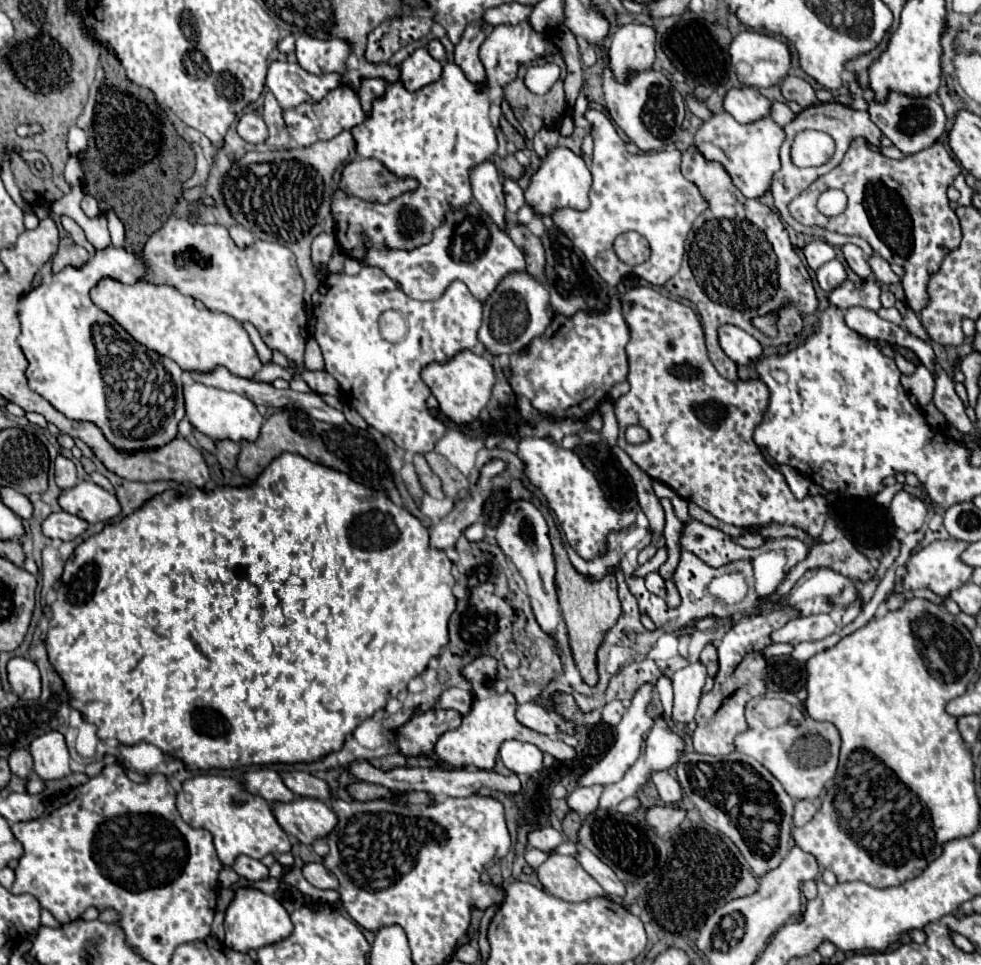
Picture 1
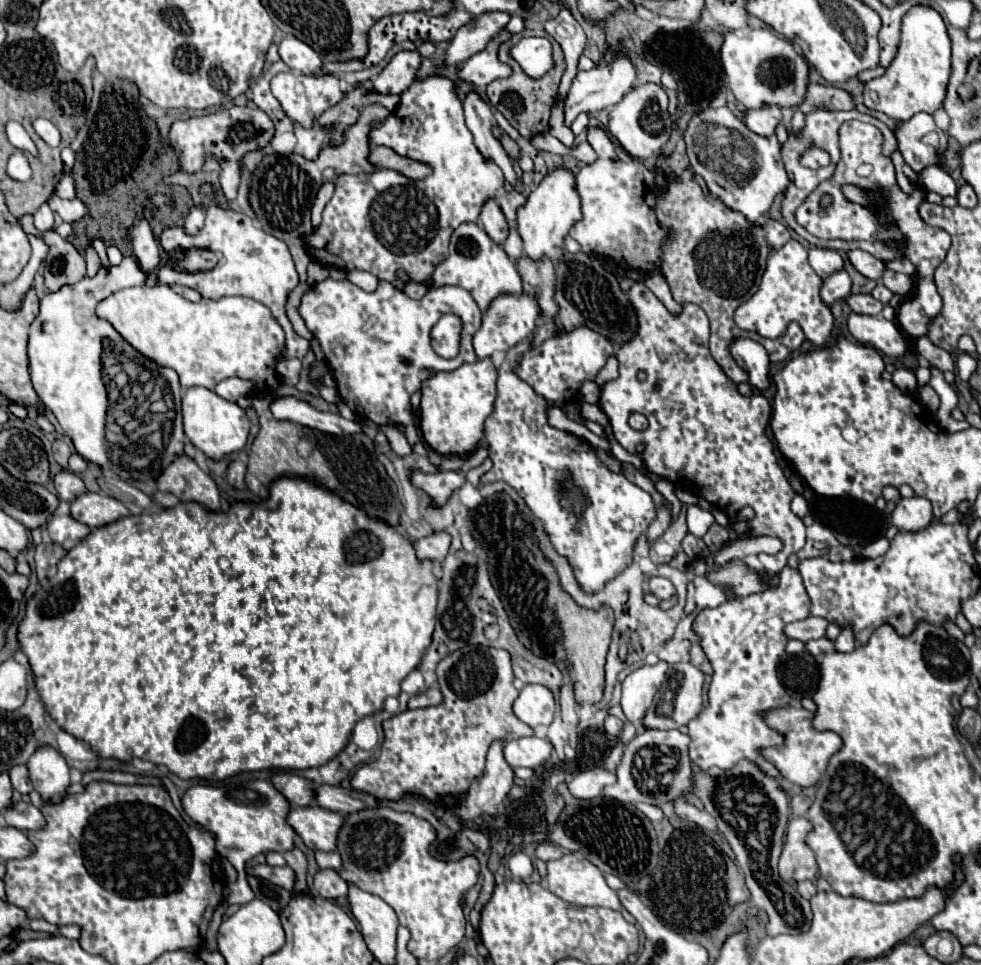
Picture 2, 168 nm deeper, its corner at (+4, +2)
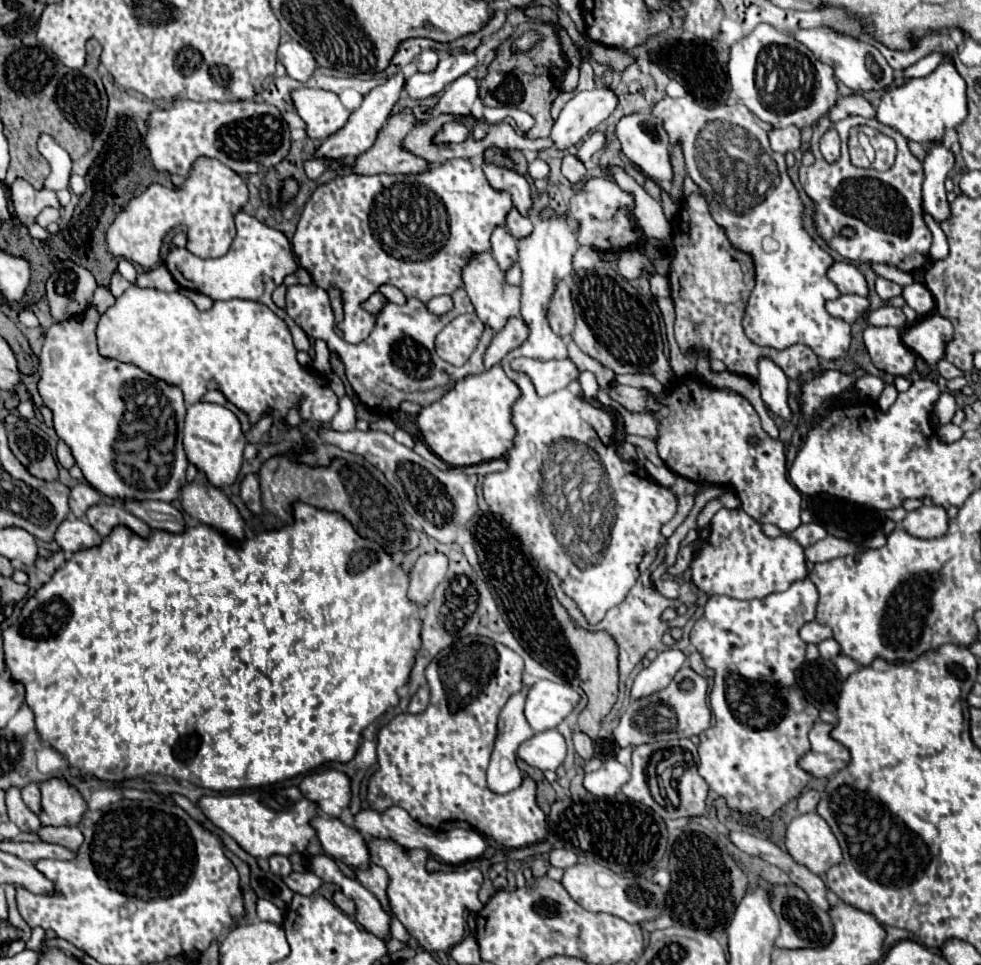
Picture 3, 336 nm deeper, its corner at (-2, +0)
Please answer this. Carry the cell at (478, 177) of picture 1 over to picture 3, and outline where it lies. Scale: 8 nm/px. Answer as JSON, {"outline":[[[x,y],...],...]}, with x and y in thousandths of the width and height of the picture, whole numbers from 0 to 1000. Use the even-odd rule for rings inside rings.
{"outline":[[[507,234],[501,245],[501,261],[513,280],[519,280],[527,272],[527,249],[515,234]]]}

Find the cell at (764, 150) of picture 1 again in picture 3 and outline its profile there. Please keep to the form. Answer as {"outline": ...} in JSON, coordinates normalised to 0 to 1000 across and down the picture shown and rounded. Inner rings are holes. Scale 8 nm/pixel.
{"outline":[[[745,92],[739,110],[713,110],[713,106],[703,97],[697,102],[680,99],[668,108],[666,118],[676,124],[684,149],[688,149],[690,145],[696,149],[702,182],[719,201],[729,230],[733,230],[741,238],[747,255],[761,259],[770,269],[772,294],[764,307],[757,327],[759,346],[774,359],[802,361],[810,354],[817,354],[825,359],[835,371],[859,371],[867,356],[867,340],[861,332],[849,330],[841,321],[841,313],[855,307],[855,301],[851,301],[851,294],[843,288],[843,276],[847,276],[849,267],[841,259],[837,259],[833,251],[819,238],[817,205],[806,184],[802,182],[800,164],[796,160],[790,160],[786,151],[782,151],[779,126]]]}

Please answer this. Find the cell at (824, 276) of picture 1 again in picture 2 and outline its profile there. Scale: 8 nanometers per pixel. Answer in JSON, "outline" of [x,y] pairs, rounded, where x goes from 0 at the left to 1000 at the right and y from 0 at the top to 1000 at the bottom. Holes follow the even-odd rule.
{"outline":[[[855,280],[851,284],[847,284],[843,290],[839,290],[839,298],[837,298],[837,311],[841,315],[851,315],[859,309],[863,309],[867,305],[867,288],[861,280]]]}

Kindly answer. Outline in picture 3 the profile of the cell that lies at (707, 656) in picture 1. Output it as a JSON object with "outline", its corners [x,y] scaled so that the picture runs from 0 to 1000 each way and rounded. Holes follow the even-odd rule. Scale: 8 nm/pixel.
{"outline":[[[704,674],[704,678],[702,678],[702,686],[704,686],[704,692],[706,692],[710,698],[715,698],[715,701],[719,701],[719,703],[727,703],[727,694],[719,690],[717,680],[715,680],[710,674]]]}

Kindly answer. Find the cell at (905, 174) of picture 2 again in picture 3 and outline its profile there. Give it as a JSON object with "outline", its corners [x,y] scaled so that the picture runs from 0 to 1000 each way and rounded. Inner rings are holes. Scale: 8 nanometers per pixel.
{"outline":[[[941,222],[941,228],[945,230],[945,234],[947,234],[947,238],[949,238],[949,242],[951,242],[951,253],[949,253],[949,267],[951,269],[959,269],[959,267],[963,267],[965,265],[965,261],[967,261],[967,257],[965,257],[965,247],[963,247],[963,242],[961,242],[961,238],[957,236],[957,232],[951,228],[951,224],[949,222]]]}

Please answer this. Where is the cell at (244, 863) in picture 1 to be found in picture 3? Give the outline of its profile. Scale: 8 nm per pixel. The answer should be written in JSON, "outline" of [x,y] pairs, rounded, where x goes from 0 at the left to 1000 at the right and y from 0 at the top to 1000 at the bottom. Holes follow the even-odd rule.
{"outline":[[[297,904],[295,908],[288,910],[288,914],[291,914],[299,924],[309,926],[309,928],[323,924],[325,918],[327,918],[327,910],[321,908],[319,904]]]}

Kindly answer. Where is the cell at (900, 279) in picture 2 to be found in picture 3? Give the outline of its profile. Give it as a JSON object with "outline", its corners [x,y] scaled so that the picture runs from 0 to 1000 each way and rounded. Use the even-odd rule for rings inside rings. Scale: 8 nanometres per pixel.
{"outline":[[[931,292],[927,296],[920,296],[920,305],[923,313],[937,325],[937,327],[945,327],[949,321],[953,321],[953,311],[949,309],[949,303],[937,294],[937,292]]]}

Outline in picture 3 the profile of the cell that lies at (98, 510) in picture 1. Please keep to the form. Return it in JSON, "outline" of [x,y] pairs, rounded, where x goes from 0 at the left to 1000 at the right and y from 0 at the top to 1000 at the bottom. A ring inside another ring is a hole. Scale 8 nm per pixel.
{"outline":[[[97,522],[89,528],[89,541],[103,553],[109,555],[117,545],[129,545],[134,547],[138,553],[142,555],[152,555],[152,545],[138,537],[134,531],[129,531],[127,526],[119,526],[115,522]]]}

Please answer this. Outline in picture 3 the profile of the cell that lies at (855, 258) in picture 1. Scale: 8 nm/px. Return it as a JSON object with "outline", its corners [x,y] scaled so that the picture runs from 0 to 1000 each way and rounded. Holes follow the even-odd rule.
{"outline":[[[888,274],[890,282],[902,290],[908,290],[912,294],[918,294],[918,296],[925,296],[931,292],[931,286],[927,282],[920,282],[912,276],[906,276],[906,274]]]}

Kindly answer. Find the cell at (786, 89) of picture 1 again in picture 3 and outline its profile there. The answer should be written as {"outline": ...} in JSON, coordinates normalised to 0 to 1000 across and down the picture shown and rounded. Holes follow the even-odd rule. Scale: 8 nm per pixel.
{"outline":[[[865,97],[865,99],[857,99],[851,110],[845,114],[845,124],[847,126],[855,126],[867,118],[876,118],[882,122],[890,122],[892,120],[892,112],[886,108],[886,104],[878,97]]]}

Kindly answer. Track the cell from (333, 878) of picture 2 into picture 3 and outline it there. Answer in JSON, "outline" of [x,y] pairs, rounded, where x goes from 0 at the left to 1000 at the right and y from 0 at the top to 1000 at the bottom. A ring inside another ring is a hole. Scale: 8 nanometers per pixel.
{"outline":[[[344,922],[344,924],[339,926],[339,935],[341,935],[352,947],[358,947],[358,949],[362,947],[362,937],[360,937],[348,922]]]}

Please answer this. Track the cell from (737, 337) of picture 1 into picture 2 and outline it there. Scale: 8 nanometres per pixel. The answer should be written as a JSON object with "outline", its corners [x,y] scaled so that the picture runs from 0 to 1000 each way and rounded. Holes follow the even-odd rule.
{"outline":[[[764,350],[749,352],[745,359],[745,369],[755,381],[761,383],[766,400],[776,406],[784,402],[784,369],[774,354]]]}

